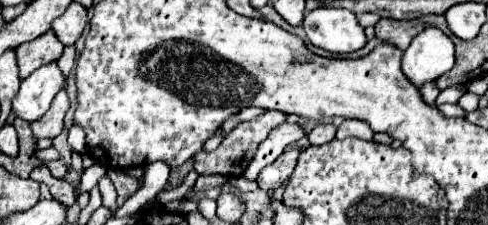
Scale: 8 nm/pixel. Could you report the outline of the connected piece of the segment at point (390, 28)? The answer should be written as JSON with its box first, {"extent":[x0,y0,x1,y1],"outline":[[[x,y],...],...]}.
{"extent":[376,16,450,50],"outline":[[[422,16],[414,20],[390,20],[390,18],[380,18],[376,24],[376,38],[388,44],[394,44],[400,50],[406,50],[416,34],[420,34],[424,28],[436,26],[440,28],[446,36],[450,34],[450,28],[446,26],[444,16]]]}

